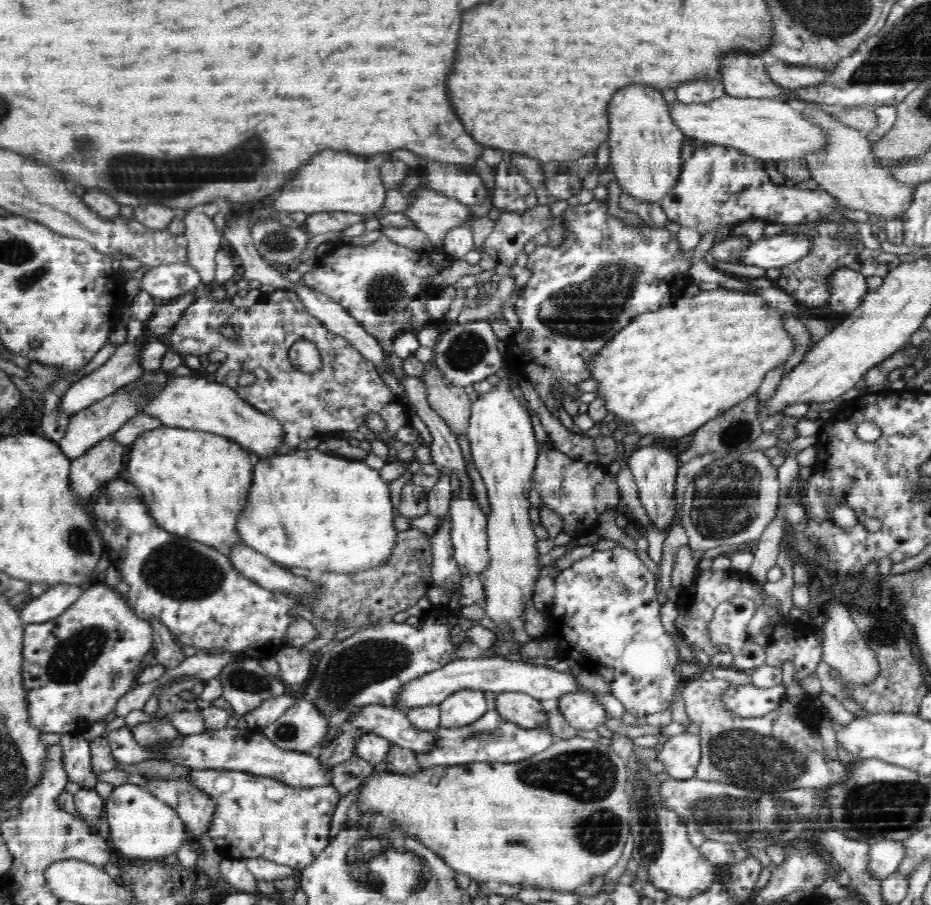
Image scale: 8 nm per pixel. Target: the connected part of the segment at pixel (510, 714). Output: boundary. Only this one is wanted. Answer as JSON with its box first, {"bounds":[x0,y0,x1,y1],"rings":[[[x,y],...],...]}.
{"bounds":[496,692,549,730],"rings":[[[502,692],[496,695],[496,710],[502,719],[528,730],[549,727],[547,713],[536,698],[522,692]]]}

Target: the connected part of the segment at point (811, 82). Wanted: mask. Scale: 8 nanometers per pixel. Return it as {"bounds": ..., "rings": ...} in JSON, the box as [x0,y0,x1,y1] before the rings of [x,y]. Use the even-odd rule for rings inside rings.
{"bounds":[766,60,832,89],"rings":[[[778,60],[772,66],[766,66],[768,77],[772,82],[785,89],[804,88],[804,86],[820,86],[828,80],[832,71],[824,69],[804,68],[796,65],[784,64]]]}

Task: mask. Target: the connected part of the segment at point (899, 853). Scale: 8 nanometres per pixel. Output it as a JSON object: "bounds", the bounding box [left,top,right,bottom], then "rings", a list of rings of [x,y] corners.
{"bounds":[868,840,904,881],"rings":[[[884,840],[870,844],[868,869],[874,879],[881,881],[894,874],[904,860],[904,845],[896,840]]]}

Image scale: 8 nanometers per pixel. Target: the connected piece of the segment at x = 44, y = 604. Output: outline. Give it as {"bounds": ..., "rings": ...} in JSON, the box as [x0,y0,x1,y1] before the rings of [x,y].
{"bounds":[19,584,84,624],"rings":[[[56,584],[26,604],[19,615],[26,624],[48,622],[66,612],[84,594],[84,588],[74,584]]]}

